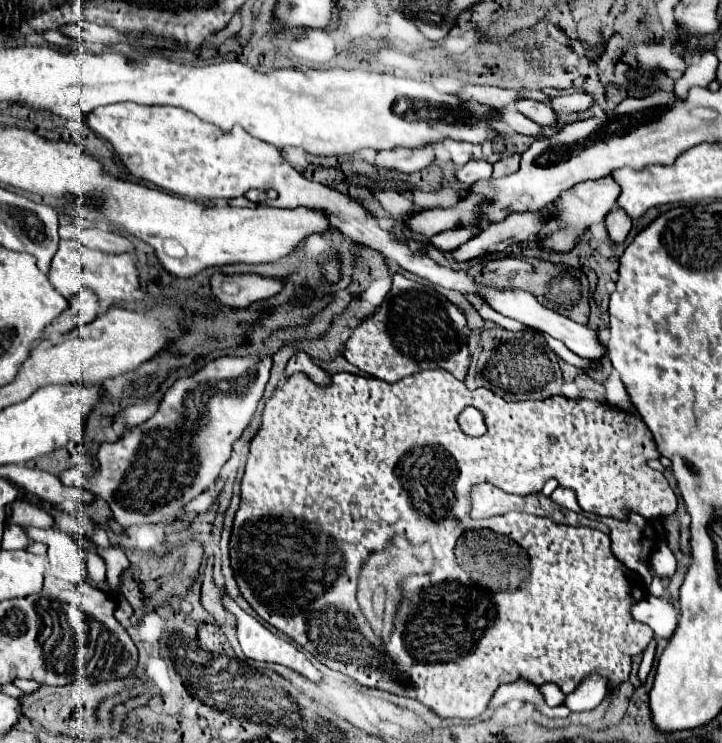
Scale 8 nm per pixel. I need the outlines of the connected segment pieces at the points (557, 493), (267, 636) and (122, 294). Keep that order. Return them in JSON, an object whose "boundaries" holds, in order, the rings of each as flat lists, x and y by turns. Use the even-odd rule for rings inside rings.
{"boundaries":[[[557,487,557,489,551,493,551,501,555,501,557,505,561,505,561,507,565,507,565,509,575,511,575,513,587,515,587,513,585,513,585,511,579,507,575,493,573,493,571,489,567,489,567,487]],[[225,595,225,605,239,621,237,623,237,637,239,637,241,649,243,649,247,659,279,663,279,665,285,665,285,667,289,667,289,669,293,669,293,671,297,671,297,673,301,673,313,681,323,677,321,671,311,665,311,661,307,659,307,655,299,647,295,647,289,641,271,633,265,625,261,625,251,615,247,615,227,595]],[[63,239,59,243,59,249,49,267,49,281,63,293,63,297,69,299,79,293,83,285,87,285,95,289,99,301,103,301,105,305,119,305,123,301,131,301,133,291,139,289,139,275,133,255,109,255,103,251,93,251,75,239]]]}

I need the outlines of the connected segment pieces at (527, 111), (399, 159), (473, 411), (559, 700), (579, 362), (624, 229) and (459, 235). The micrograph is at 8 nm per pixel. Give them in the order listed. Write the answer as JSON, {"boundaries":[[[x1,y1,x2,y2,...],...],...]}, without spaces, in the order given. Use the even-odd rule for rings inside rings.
{"boundaries":[[[523,99,523,101,517,103,517,109,519,109,525,117,529,117,531,121,535,121,535,123,539,123,539,125,555,125,555,117,557,117,557,115,553,113,553,109,551,109,547,103]],[[423,145,417,149,397,147,389,151,379,151,375,163,383,169,397,169,401,173,413,173,429,167,435,161,433,145]],[[467,406,458,416,459,427,471,435,471,437,479,437,487,431,483,414,473,406]],[[551,682,540,685,539,690,543,693,546,703,551,707,562,704,566,698,559,687]],[[540,332,545,339,547,339,547,343,549,343,549,347,561,357,561,359,565,359,567,363,571,363,571,365,575,365,575,367,581,367,581,369,589,369,589,367,593,367,593,369,599,369,601,365,599,363,593,363,593,361,589,361,589,359,583,359,583,357,579,357,579,355,575,355,575,353,571,353,559,339,553,339,553,337,549,337,547,333]],[[613,209,607,217,605,217,605,223,607,223,607,231,609,231,609,237,615,241,615,243,623,243,623,239,627,237,629,229,631,229,631,217,623,211,623,209]],[[477,219,477,223,457,223,457,227,433,235,429,239,429,245,437,247,441,251,455,251,459,245,467,243,481,229,483,229,483,219]]]}

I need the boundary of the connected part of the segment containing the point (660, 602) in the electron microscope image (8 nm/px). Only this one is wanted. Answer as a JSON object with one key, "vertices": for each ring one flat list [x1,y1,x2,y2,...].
{"vertices":[[645,597,631,605,631,617,657,629,657,637,669,639,677,627,677,607,667,597]]}

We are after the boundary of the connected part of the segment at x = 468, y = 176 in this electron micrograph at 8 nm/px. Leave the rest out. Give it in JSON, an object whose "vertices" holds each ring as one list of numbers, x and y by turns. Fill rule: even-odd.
{"vertices":[[471,159,469,163,465,163,463,167,457,169,457,177,465,183,465,185,473,185,479,179,489,177,493,171,493,165,485,159]]}

